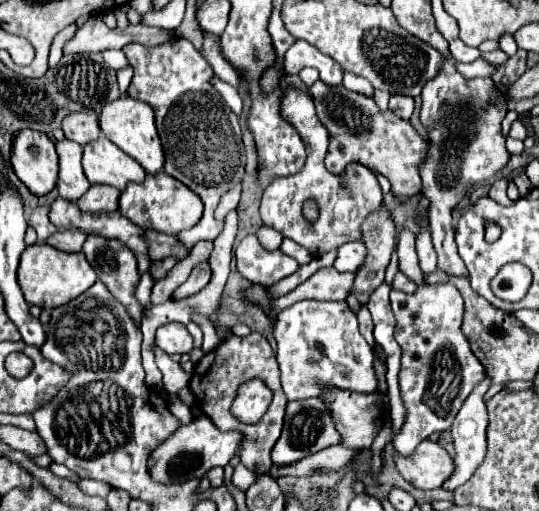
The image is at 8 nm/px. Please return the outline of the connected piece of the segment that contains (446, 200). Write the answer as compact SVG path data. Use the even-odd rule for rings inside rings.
M453 60L443 62L443 70L439 76L429 80L423 86L423 106L421 106L421 124L429 132L429 150L425 156L425 162L419 166L421 174L421 194L429 200L429 222L431 222L431 236L433 236L433 248L437 252L437 266L453 276L467 276L467 268L463 260L457 254L457 246L453 240L453 228L451 228L451 210L463 200L467 190L473 184L479 184L483 180L489 180L499 170L505 168L509 162L509 152L505 148L505 134L501 130L501 120L507 114L505 100L499 92L499 88L493 84L491 78L475 78L465 80L457 70Z

